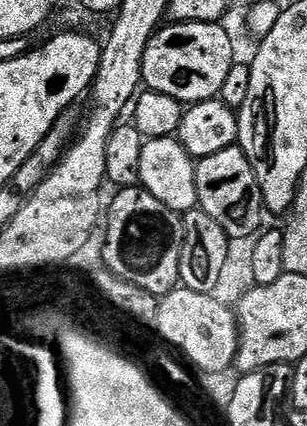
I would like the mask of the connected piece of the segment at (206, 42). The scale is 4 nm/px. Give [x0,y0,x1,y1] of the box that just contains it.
[142,21,236,103]

